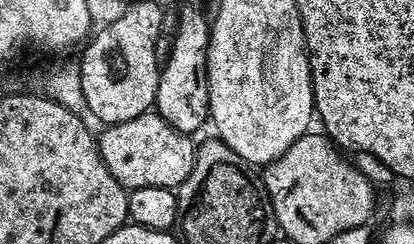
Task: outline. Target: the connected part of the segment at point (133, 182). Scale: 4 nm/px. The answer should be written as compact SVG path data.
M153 110L133 121L105 127L98 136L100 153L114 178L123 188L137 192L143 188L178 190L194 174L198 144L191 135L174 130Z

